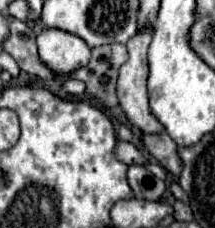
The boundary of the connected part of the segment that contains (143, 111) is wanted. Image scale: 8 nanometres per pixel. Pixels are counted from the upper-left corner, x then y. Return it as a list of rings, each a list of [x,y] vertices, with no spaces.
[[[143,31],[135,35],[127,43],[129,59],[119,71],[117,79],[117,99],[125,113],[125,117],[131,121],[133,127],[137,127],[145,135],[159,135],[163,133],[163,125],[151,115],[149,103],[147,103],[147,51],[151,43],[151,31]]]

